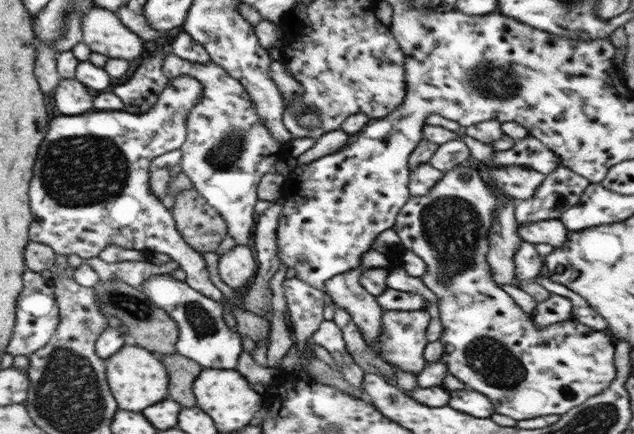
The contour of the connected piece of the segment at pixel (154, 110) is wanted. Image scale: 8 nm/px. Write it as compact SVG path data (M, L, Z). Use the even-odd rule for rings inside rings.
M181 75L180 77L170 78L170 84L166 87L164 92L160 93L160 98L158 102L154 104L146 113L133 114L128 113L124 110L120 111L88 111L82 115L62 115L56 117L56 119L51 118L49 120L49 126L44 138L44 149L40 149L40 161L36 161L36 181L32 181L32 207L31 209L36 209L36 225L32 225L32 242L40 242L44 245L49 245L55 253L62 255L78 255L84 261L92 259L94 257L99 257L100 252L107 245L119 245L120 247L125 247L126 249L135 249L136 251L148 251L165 253L170 260L174 260L180 269L186 272L185 282L192 286L192 289L203 293L206 297L213 299L216 302L221 302L224 300L224 296L220 289L216 288L212 281L210 280L210 274L208 274L208 268L206 268L206 262L202 258L202 253L196 251L192 246L188 245L181 233L176 229L175 219L173 218L170 208L166 208L150 190L149 179L150 164L155 157L160 157L168 151L174 151L174 149L180 149L182 144L185 142L187 131L186 131L186 118L190 108L196 105L196 102L202 99L202 94L204 93L204 88L202 88L201 83L190 77L189 75Z

